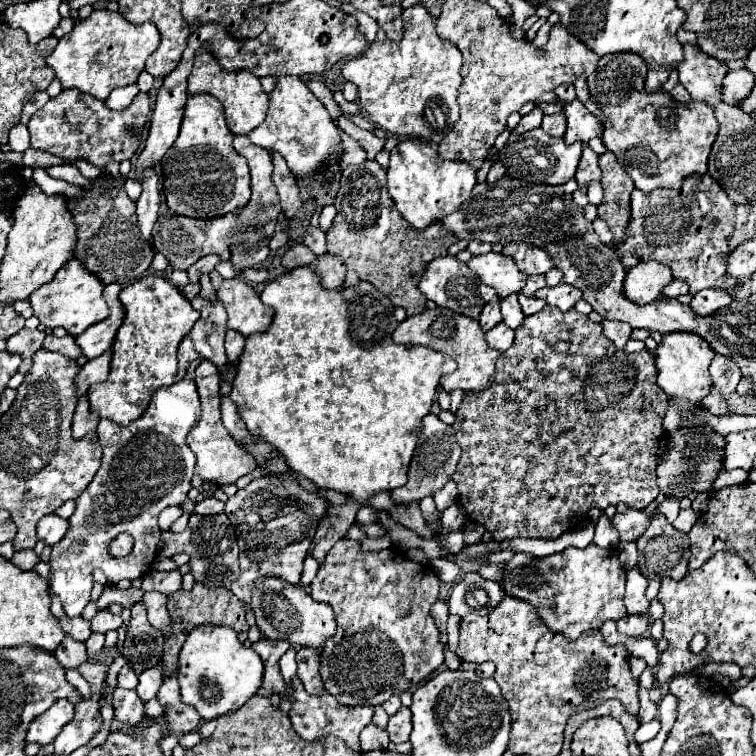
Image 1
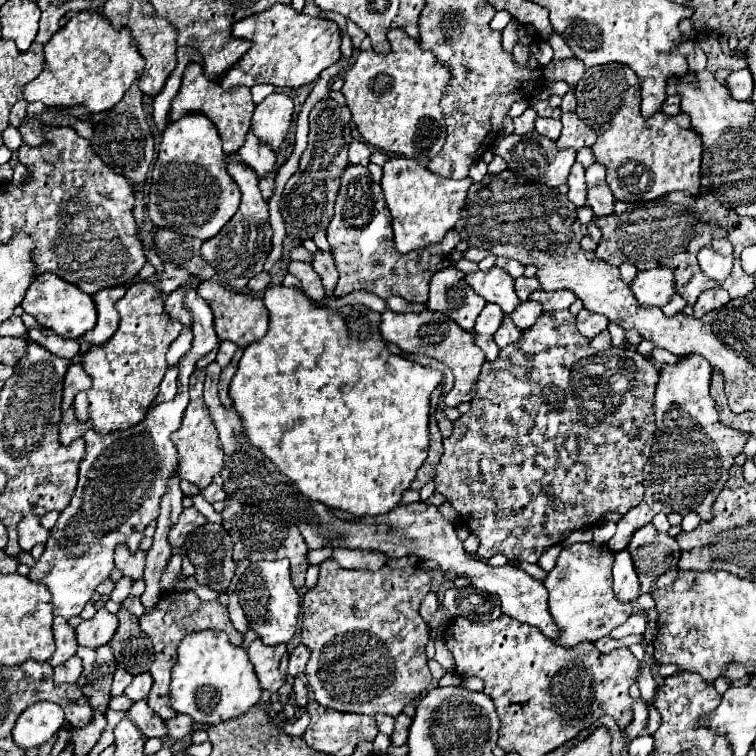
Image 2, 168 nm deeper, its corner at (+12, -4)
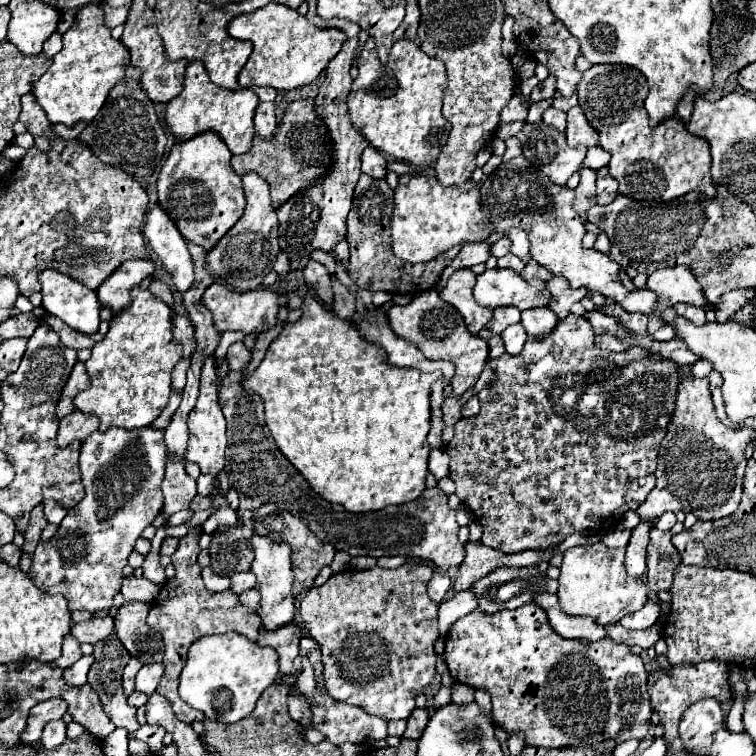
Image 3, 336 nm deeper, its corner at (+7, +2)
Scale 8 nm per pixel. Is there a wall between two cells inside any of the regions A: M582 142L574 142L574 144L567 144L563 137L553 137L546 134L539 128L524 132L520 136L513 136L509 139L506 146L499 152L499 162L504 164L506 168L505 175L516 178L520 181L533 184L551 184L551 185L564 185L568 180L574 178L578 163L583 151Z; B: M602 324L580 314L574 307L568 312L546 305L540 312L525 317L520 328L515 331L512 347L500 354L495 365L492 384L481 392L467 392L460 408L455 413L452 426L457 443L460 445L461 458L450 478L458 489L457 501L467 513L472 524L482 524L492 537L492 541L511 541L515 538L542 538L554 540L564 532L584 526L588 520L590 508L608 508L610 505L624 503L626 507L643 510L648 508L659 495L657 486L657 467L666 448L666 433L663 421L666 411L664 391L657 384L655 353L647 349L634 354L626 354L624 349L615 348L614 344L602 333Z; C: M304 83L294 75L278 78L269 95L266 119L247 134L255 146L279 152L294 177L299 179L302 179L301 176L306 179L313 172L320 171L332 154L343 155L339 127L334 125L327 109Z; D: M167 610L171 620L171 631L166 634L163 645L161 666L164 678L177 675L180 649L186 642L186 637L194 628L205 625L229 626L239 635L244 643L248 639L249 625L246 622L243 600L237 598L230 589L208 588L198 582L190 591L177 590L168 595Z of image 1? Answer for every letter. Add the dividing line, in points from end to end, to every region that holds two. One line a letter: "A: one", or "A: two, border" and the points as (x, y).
A: one
B: one
C: one
D: one

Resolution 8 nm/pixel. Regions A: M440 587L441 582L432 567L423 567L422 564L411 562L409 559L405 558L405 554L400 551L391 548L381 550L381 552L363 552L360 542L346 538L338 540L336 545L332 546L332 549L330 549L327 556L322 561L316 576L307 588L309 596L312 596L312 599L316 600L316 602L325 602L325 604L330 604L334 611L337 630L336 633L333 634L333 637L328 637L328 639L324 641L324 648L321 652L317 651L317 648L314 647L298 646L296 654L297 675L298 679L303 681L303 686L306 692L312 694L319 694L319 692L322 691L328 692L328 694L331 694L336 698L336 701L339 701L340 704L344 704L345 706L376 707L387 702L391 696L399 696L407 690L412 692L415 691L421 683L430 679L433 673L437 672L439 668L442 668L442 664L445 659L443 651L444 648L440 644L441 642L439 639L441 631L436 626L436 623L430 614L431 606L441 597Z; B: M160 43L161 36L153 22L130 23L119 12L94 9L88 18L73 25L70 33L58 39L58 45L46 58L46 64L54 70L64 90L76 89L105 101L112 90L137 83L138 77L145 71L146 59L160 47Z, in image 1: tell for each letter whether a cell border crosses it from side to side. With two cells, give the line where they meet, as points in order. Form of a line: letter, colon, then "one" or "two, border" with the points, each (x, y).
A: two, border (320, 652), (318, 674), (325, 690)
B: one

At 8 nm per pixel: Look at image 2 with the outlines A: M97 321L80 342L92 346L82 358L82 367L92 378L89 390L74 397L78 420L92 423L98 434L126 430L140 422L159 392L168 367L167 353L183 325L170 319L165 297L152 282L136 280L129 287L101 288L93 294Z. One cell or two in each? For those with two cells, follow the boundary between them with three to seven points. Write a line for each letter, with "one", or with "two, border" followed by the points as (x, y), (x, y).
A: two, border (127, 287), (115, 303), (115, 310), (119, 316), (117, 327), (103, 344), (92, 347)

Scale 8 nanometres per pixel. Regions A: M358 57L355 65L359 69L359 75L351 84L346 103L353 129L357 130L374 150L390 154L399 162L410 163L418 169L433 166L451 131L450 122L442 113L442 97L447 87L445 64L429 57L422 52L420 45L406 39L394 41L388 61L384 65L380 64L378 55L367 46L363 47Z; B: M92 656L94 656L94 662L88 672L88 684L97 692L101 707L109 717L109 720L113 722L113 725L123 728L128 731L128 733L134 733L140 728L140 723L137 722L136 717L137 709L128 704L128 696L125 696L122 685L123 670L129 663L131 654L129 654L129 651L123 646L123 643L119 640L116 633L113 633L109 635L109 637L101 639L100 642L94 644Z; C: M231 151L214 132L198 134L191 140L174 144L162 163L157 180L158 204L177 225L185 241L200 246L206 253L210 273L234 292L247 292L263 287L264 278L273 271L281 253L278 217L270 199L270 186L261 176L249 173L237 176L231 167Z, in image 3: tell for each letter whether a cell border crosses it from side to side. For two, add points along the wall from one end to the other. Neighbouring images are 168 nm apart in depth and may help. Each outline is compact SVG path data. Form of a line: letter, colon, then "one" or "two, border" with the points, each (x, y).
A: one
B: one
C: two, border (242, 177), (241, 184), (245, 199), (244, 211), (224, 236), (206, 253)

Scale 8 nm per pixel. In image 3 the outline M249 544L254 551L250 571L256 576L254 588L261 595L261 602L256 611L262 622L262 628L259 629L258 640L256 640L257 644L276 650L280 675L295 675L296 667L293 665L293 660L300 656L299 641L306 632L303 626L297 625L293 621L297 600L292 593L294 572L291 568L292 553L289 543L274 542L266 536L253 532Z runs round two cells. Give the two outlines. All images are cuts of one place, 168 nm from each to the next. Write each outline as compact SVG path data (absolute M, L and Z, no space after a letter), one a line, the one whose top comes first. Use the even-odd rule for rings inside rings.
M253 532L250 546L254 551L254 560L251 564L250 571L256 576L255 590L261 595L257 615L261 617L262 627L267 630L277 630L280 626L285 626L293 621L296 612L296 598L292 593L294 572L292 570L292 556L289 543L274 542L266 536Z
M294 621L280 626L277 630L259 629L257 644L264 647L272 647L278 654L280 675L295 675L296 667L293 660L300 653L299 641L306 632L303 626L295 624Z

